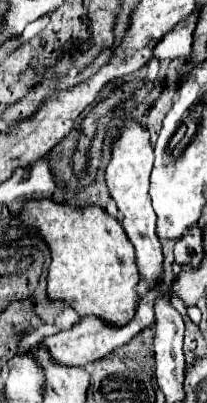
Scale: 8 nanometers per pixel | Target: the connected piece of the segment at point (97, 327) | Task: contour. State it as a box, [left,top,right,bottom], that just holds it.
[43,287,167,367]

